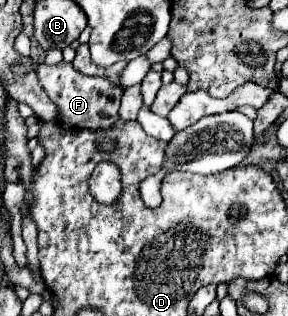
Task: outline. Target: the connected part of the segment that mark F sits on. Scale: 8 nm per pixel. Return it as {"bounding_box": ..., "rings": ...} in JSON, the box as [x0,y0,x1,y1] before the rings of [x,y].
{"bounding_box":[36,60,124,132],"rings":[[[64,60],[54,66],[38,64],[36,72],[48,98],[58,106],[58,122],[62,126],[76,128],[76,130],[86,128],[90,132],[106,132],[120,120],[118,108],[120,108],[120,98],[124,92],[120,86],[100,76],[84,76],[82,72],[74,70],[74,66]]]}

